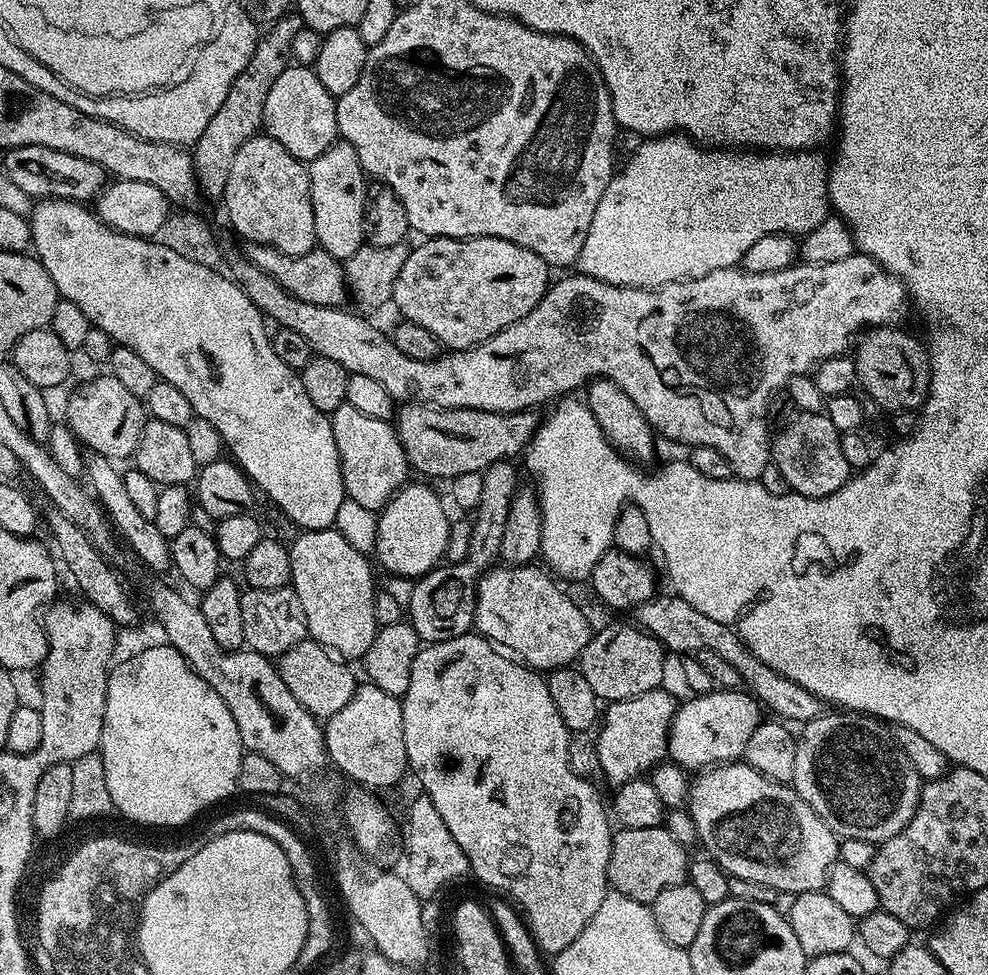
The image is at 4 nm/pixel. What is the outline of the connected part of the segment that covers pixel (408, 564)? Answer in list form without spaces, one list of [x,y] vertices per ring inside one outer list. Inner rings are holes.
[[[405,483],[384,505],[377,519],[374,556],[393,577],[419,578],[445,559],[453,525],[444,513],[444,504],[432,488],[424,484]]]

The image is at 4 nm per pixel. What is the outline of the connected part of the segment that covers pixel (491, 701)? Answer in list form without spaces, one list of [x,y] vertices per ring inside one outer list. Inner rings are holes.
[[[469,634],[449,640],[428,642],[421,647],[418,658],[414,658],[414,670],[410,670],[410,686],[406,686],[402,703],[404,706],[402,726],[411,775],[414,774],[420,779],[420,784],[424,787],[421,788],[423,795],[428,796],[430,802],[434,802],[438,814],[442,814],[442,822],[446,822],[450,834],[454,834],[454,842],[462,846],[462,854],[466,854],[471,875],[473,877],[476,875],[482,883],[489,884],[492,888],[501,888],[502,891],[509,892],[504,894],[515,901],[519,911],[526,917],[528,931],[532,933],[536,947],[541,953],[555,954],[566,950],[566,946],[570,946],[570,942],[574,942],[574,938],[578,938],[578,934],[586,930],[590,918],[594,918],[598,906],[602,906],[602,898],[606,898],[606,894],[610,891],[608,867],[614,828],[610,823],[606,800],[600,797],[600,792],[596,789],[597,785],[593,781],[578,778],[578,774],[570,770],[568,761],[570,733],[562,722],[562,714],[558,714],[558,706],[554,706],[554,698],[550,698],[547,679],[519,659],[505,654],[491,640],[486,640],[479,634]]]

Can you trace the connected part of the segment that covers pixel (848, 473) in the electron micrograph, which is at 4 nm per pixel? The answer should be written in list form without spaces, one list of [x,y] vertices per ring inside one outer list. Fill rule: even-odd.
[[[800,412],[793,415],[779,431],[770,440],[771,463],[781,470],[791,491],[800,496],[822,498],[837,492],[853,475],[854,469],[842,455],[842,433],[824,412]]]

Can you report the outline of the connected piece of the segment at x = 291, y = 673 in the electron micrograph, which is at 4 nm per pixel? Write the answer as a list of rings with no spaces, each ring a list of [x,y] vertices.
[[[311,638],[298,642],[298,646],[286,650],[286,654],[278,657],[282,682],[286,682],[290,694],[302,702],[306,711],[317,718],[338,714],[338,710],[342,710],[342,706],[346,706],[346,702],[350,702],[356,692],[358,679],[347,666],[343,659],[337,658],[324,645]]]

